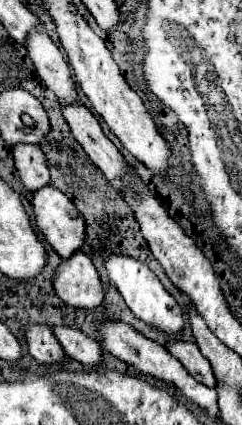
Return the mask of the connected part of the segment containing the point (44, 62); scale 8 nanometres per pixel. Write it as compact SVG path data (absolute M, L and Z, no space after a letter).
M40 29L32 31L26 49L36 65L38 75L42 77L46 87L56 93L60 103L80 101L64 53L60 53L60 49L46 33L42 33Z

